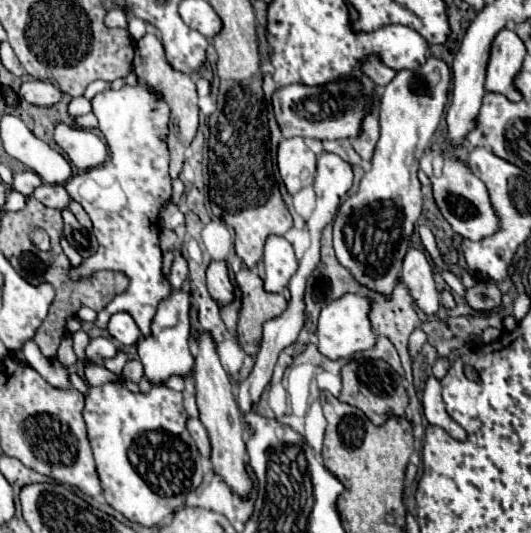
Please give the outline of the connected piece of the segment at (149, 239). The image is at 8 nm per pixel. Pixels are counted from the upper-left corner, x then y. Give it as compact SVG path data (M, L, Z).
M123 86L121 90L105 90L99 92L93 100L93 114L99 120L99 130L103 132L111 158L103 166L79 172L71 180L67 180L69 196L83 206L93 222L93 234L97 236L99 248L93 256L83 260L79 268L71 268L71 278L85 278L97 270L117 270L129 278L129 286L123 294L117 294L99 314L95 320L97 328L105 328L111 314L115 312L129 312L137 322L143 336L151 334L151 322L157 314L157 306L169 298L171 286L161 272L163 266L163 252L159 248L159 212L163 204L171 198L171 176L169 176L169 162L167 162L167 146L163 146L163 134L167 132L167 118L169 110L167 104L161 102L147 86Z

